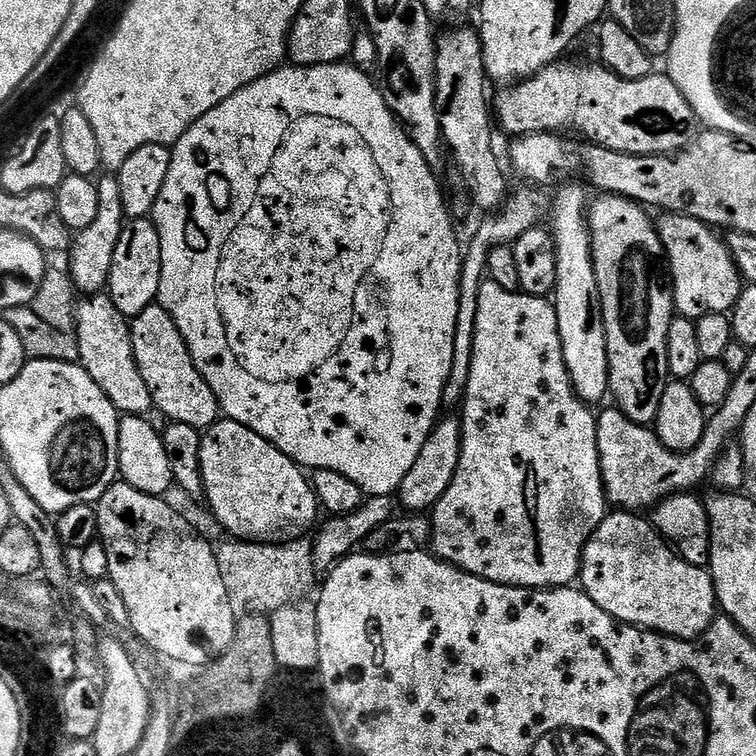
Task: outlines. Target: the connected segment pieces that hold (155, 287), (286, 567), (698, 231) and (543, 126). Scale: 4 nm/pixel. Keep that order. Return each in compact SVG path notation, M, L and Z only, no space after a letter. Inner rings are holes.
M148 218L133 219L130 226L123 229L122 237L117 244L106 287L114 306L125 318L142 314L142 310L146 310L152 304L157 303L162 292L160 283L160 271L162 270L160 231L156 228L155 223Z
M228 538L225 544L215 545L224 585L233 597L242 596L256 614L271 614L282 606L293 603L296 594L308 584L308 574L314 570L313 545L297 538L283 544L261 544L251 540Z
M664 214L659 217L658 231L664 244L674 308L689 320L701 320L706 314L731 313L742 289L740 271L723 239L701 220L689 216Z
M569 58L561 59L555 64L546 66L539 72L537 76L529 76L527 80L519 81L511 86L505 87L500 90L500 93L495 93L494 96L494 120L504 132L509 132L509 137L515 138L518 136L529 136L535 132L555 132L557 134L567 133L567 128L573 128L576 133L579 134L585 141L601 144L604 148L610 150L618 150L619 152L625 152L626 154L634 154L635 156L667 156L673 152L680 151L686 145L692 143L698 135L698 121L694 110L690 106L688 99L682 94L682 90L678 90L678 86L672 80L672 77L667 74L653 74L646 78L638 78L637 80L627 80L622 78L618 74L614 74L609 68L596 64L575 64L574 61L568 60Z

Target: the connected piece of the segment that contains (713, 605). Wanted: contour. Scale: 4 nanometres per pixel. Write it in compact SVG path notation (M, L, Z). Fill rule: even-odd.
M612 510L605 515L591 540L584 545L578 577L583 592L621 624L632 624L636 628L646 628L650 632L660 632L679 640L703 637L704 631L718 616L716 588L712 584L711 571L683 560L651 523L640 516L643 515L632 510Z

